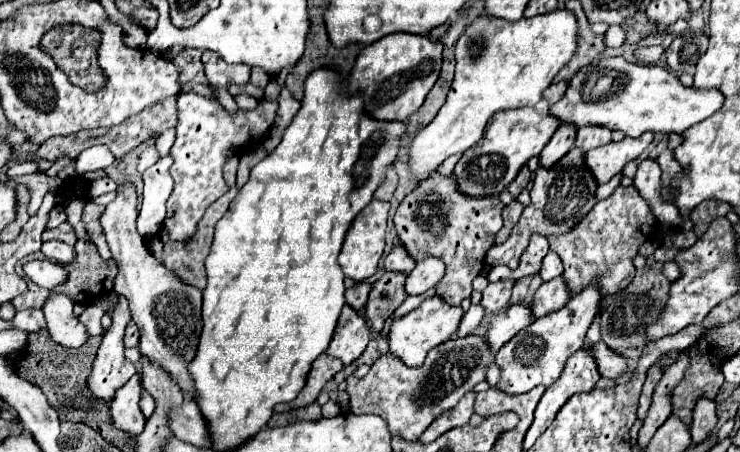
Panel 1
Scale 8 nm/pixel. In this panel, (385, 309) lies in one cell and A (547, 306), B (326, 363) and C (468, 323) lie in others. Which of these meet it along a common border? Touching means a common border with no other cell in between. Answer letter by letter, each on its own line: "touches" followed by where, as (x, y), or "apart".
A: apart
B: apart
C: apart

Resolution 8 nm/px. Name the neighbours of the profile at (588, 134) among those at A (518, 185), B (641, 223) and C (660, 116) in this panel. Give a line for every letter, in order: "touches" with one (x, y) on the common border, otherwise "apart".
A: apart
B: apart
C: touches (595, 124)

